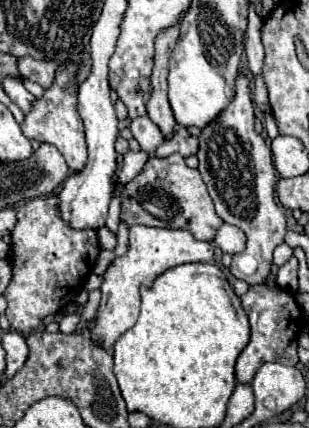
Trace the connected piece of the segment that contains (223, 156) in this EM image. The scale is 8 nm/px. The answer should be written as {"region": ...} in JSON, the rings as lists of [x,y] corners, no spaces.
{"region":[[[246,74],[236,76],[236,94],[232,102],[228,104],[226,110],[222,110],[208,126],[202,128],[198,136],[198,172],[208,188],[208,194],[216,206],[216,214],[228,222],[238,226],[246,236],[246,250],[232,256],[232,266],[230,272],[234,278],[240,278],[248,284],[262,284],[264,278],[270,274],[272,266],[272,250],[284,242],[286,234],[286,218],[282,212],[282,206],[276,202],[276,168],[272,164],[272,152],[266,146],[264,138],[254,130],[254,106],[252,106],[252,96],[250,96],[250,80]]]}

